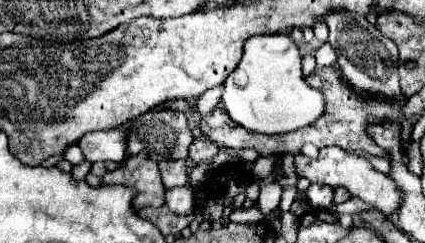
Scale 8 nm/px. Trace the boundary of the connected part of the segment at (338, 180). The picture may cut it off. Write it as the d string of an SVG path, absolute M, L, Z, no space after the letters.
M327 146L327 148L321 148L319 150L319 156L315 160L303 156L303 154L297 154L295 156L295 168L297 168L297 174L301 178L307 178L309 182L319 182L319 184L329 184L333 188L337 186L343 186L351 192L351 196L357 196L373 206L377 206L385 216L391 216L395 212L399 212L401 208L401 202L403 202L403 192L397 188L397 184L377 172L371 162L363 156L357 156L357 154L351 154L339 146Z

